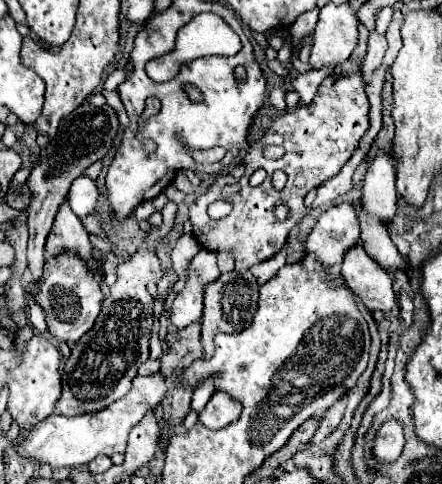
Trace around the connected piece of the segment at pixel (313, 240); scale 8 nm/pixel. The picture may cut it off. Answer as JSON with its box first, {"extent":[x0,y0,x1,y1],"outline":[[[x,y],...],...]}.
{"extent":[304,204,360,266],"outline":[[[340,204],[322,212],[318,224],[304,242],[306,254],[312,254],[324,266],[342,264],[346,252],[360,242],[360,224],[354,204]]]}

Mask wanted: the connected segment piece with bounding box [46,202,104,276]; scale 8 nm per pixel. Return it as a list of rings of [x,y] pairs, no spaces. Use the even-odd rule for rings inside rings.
[[[64,202],[56,214],[56,222],[46,238],[46,252],[52,258],[72,252],[88,266],[88,270],[92,270],[92,274],[104,276],[104,264],[94,256],[94,246],[88,240],[88,232],[84,230],[80,218],[70,210],[68,202]]]

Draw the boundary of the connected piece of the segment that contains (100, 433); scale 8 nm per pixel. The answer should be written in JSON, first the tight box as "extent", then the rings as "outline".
{"extent":[18,372,166,468],"outline":[[[156,372],[152,376],[136,376],[132,390],[124,398],[112,402],[112,406],[96,414],[80,414],[76,418],[58,416],[58,414],[48,416],[44,422],[36,424],[32,432],[18,444],[18,454],[36,464],[50,464],[52,468],[64,468],[64,466],[76,468],[92,462],[98,454],[112,456],[116,452],[124,452],[128,432],[132,430],[132,426],[140,422],[140,418],[144,418],[144,414],[150,408],[158,408],[164,396],[166,396],[166,386],[162,374]]]}

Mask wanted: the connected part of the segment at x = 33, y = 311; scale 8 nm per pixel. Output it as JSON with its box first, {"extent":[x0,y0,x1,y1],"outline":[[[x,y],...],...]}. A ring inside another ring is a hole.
{"extent":[24,286,47,334],"outline":[[[28,286],[24,288],[26,290],[26,298],[28,301],[29,310],[29,322],[33,325],[35,331],[39,334],[43,334],[47,329],[45,321],[45,313],[42,308],[35,302],[32,292],[28,290]]]}

